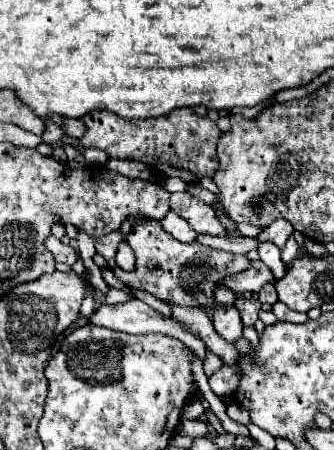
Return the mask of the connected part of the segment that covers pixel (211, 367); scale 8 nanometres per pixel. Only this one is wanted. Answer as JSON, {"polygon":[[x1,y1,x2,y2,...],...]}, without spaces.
{"polygon":[[207,354,203,366,205,374,210,377,216,370,224,366,224,362,222,362,222,358,216,356,216,354]]}

